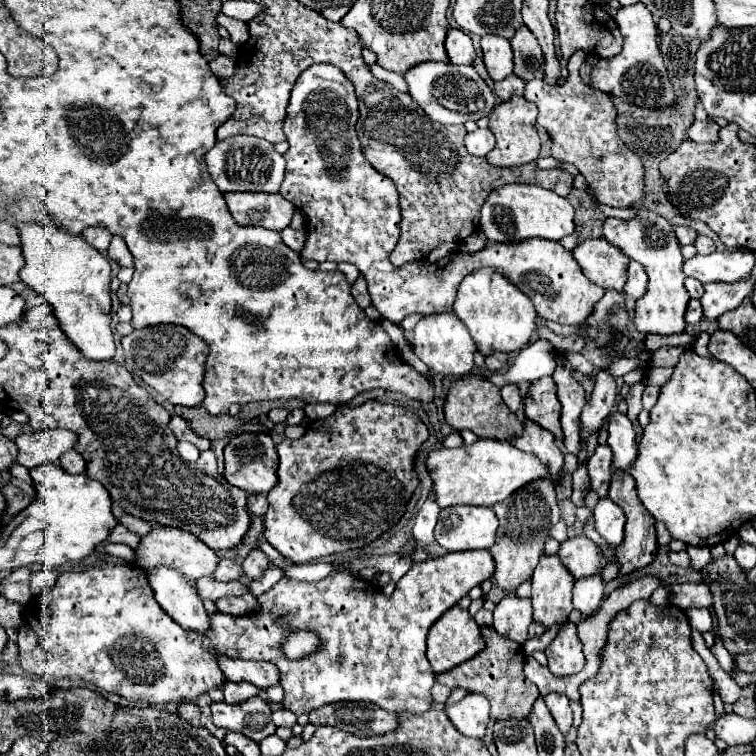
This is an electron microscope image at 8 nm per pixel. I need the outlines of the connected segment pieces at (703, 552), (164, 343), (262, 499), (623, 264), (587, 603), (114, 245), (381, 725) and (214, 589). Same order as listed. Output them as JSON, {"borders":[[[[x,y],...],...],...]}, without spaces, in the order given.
{"borders":[[[[688,546],[686,552],[688,552],[688,556],[690,556],[690,562],[692,562],[690,568],[692,568],[692,570],[702,570],[702,568],[708,564],[708,560],[710,560],[710,552],[708,552],[708,548]]],[[[150,326],[144,330],[134,330],[122,338],[126,368],[132,370],[144,384],[154,388],[170,404],[180,406],[200,406],[204,400],[204,360],[208,356],[208,346],[196,338],[190,330],[182,326]]],[[[256,494],[256,496],[248,496],[248,510],[254,514],[254,516],[260,516],[264,518],[266,510],[268,510],[268,500],[264,494]]],[[[588,238],[580,242],[574,250],[574,260],[580,264],[582,272],[602,288],[622,290],[626,284],[626,272],[630,258],[604,238]]],[[[600,576],[596,578],[580,578],[574,586],[574,608],[580,610],[584,616],[594,614],[594,610],[600,606],[604,598],[604,584]]],[[[114,236],[110,246],[108,246],[108,258],[118,262],[120,266],[130,266],[132,268],[132,254],[124,242],[122,236]]],[[[336,702],[310,712],[310,722],[330,724],[344,732],[356,734],[360,738],[380,736],[394,732],[398,728],[396,714],[384,712],[376,704],[370,702]]],[[[204,576],[204,578],[198,578],[196,582],[196,590],[200,594],[202,600],[212,600],[216,602],[218,598],[222,596],[240,596],[244,592],[248,592],[246,584],[240,584],[238,580],[230,580],[230,582],[218,582],[214,580],[212,576]]]]}

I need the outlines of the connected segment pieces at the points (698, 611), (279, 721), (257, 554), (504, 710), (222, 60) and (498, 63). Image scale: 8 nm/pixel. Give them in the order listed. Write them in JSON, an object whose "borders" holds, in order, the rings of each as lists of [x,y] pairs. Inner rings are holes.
{"borders":[[[[692,608],[686,612],[692,629],[704,633],[712,630],[712,614],[708,608]]],[[[278,708],[278,710],[272,712],[272,720],[274,720],[276,726],[288,726],[288,728],[292,728],[296,724],[296,714],[290,712],[290,710],[286,710],[286,708]]],[[[252,550],[246,560],[242,562],[242,568],[244,568],[244,574],[250,578],[250,580],[258,580],[264,576],[264,572],[268,570],[270,566],[270,560],[268,556],[262,552],[262,550]]],[[[482,628],[482,636],[486,642],[486,648],[472,660],[438,674],[436,680],[448,688],[458,688],[462,686],[468,692],[476,692],[488,698],[492,706],[492,718],[494,720],[504,720],[504,718],[522,718],[532,712],[532,706],[536,698],[540,696],[536,684],[528,682],[524,676],[524,652],[522,646],[516,646],[516,642],[508,642],[508,638],[500,638],[492,628]]],[[[220,54],[216,60],[210,62],[210,70],[212,70],[212,74],[216,78],[226,80],[226,78],[230,78],[234,74],[234,62],[230,58],[226,58],[226,56]]],[[[486,34],[480,40],[482,52],[484,52],[484,64],[492,80],[504,80],[506,76],[512,74],[512,48],[506,38]]]]}

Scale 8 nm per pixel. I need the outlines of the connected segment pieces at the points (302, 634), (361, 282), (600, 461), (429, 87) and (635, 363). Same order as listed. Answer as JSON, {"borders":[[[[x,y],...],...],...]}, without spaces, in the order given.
{"borders":[[[[296,630],[290,634],[288,642],[284,642],[282,650],[290,660],[300,660],[318,650],[318,638],[312,632]]],[[[360,274],[360,276],[358,276],[358,280],[352,284],[352,296],[356,298],[356,302],[358,302],[362,308],[366,308],[366,306],[370,304],[368,284],[366,284],[366,280],[364,280],[364,276],[362,276],[362,274]]],[[[596,446],[594,456],[588,460],[588,476],[598,498],[606,498],[612,482],[612,450],[608,446]]],[[[422,62],[414,66],[404,76],[408,82],[410,96],[418,102],[418,106],[440,124],[464,124],[468,120],[478,122],[488,116],[496,104],[494,92],[486,86],[486,82],[478,76],[474,66],[456,66],[444,62]]],[[[643,351],[641,355],[635,359],[615,358],[605,370],[608,370],[614,377],[623,377],[630,371],[635,370],[642,362],[649,360],[650,353]]]]}

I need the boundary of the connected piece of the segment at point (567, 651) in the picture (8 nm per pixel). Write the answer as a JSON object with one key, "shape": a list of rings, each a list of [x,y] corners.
{"shape":[[[570,622],[562,626],[558,636],[544,652],[548,656],[548,668],[556,676],[576,674],[584,668],[584,662],[586,662],[582,652],[582,642],[578,640],[578,634],[576,634],[576,626]]]}

